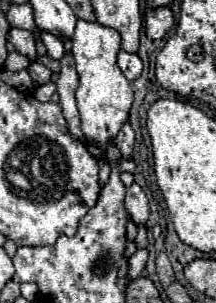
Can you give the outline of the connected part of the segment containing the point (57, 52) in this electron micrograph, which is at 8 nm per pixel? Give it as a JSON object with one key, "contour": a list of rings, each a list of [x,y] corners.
{"contour":[[[42,32],[40,38],[42,38],[42,42],[46,44],[46,50],[48,50],[48,56],[50,56],[50,58],[60,60],[60,58],[64,56],[64,46],[62,46],[62,40],[60,40],[60,38],[52,36],[50,32]]]}

